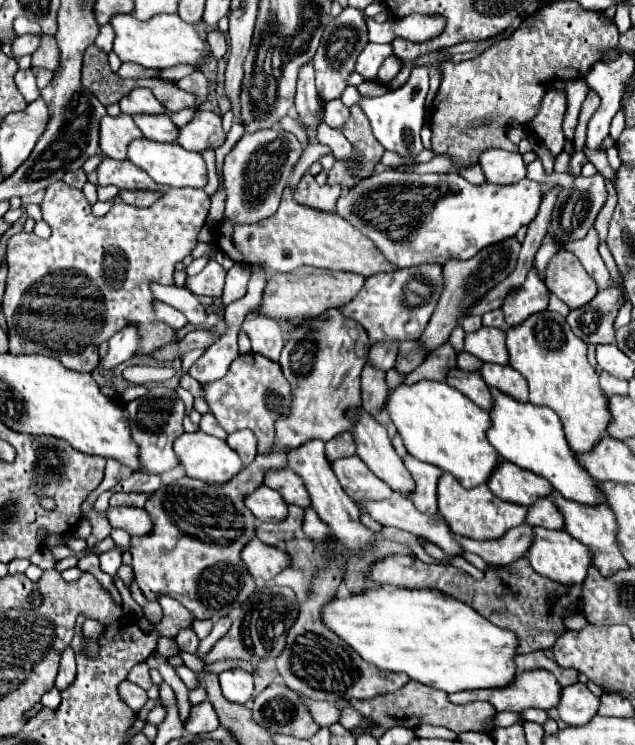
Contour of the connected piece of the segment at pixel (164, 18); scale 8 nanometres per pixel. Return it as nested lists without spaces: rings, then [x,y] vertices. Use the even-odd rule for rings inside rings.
[[[116,14],[110,18],[114,28],[114,52],[122,62],[136,62],[144,68],[172,68],[176,64],[202,64],[204,42],[198,38],[192,24],[182,22],[178,14],[156,14],[146,22],[134,18],[132,14]]]

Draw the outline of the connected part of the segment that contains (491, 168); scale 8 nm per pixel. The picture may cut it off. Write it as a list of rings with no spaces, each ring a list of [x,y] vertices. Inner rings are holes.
[[[490,148],[480,154],[478,164],[490,184],[514,184],[526,176],[522,154]]]

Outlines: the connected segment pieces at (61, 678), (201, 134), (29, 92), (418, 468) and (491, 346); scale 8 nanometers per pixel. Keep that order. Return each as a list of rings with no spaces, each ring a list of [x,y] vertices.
[[[66,648],[62,652],[62,660],[60,660],[60,670],[56,676],[56,686],[58,690],[66,688],[68,684],[72,684],[76,678],[76,660],[74,660],[74,652],[72,648]]]
[[[196,110],[194,118],[178,128],[178,144],[186,150],[202,152],[206,148],[218,148],[226,140],[220,124],[220,116],[210,110]]]
[[[18,70],[16,72],[16,86],[20,90],[20,94],[24,96],[24,100],[30,104],[38,98],[40,90],[36,86],[36,76],[32,70]]]
[[[412,456],[403,458],[406,468],[412,472],[414,482],[416,482],[416,490],[414,494],[408,494],[410,502],[414,502],[414,506],[426,514],[436,514],[438,506],[436,506],[436,482],[442,474],[440,468],[436,468],[434,464],[428,462],[420,462],[414,460]]]
[[[482,326],[476,332],[468,332],[464,336],[464,350],[478,356],[482,362],[508,364],[508,350],[500,328]]]

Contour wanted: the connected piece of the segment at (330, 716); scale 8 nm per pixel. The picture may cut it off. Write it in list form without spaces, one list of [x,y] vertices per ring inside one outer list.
[[[300,696],[300,698],[302,698],[302,702],[306,702],[306,706],[310,706],[310,714],[314,718],[314,722],[318,722],[320,726],[330,726],[330,724],[338,722],[340,710],[334,704],[312,700],[312,698],[304,698],[304,696]]]

